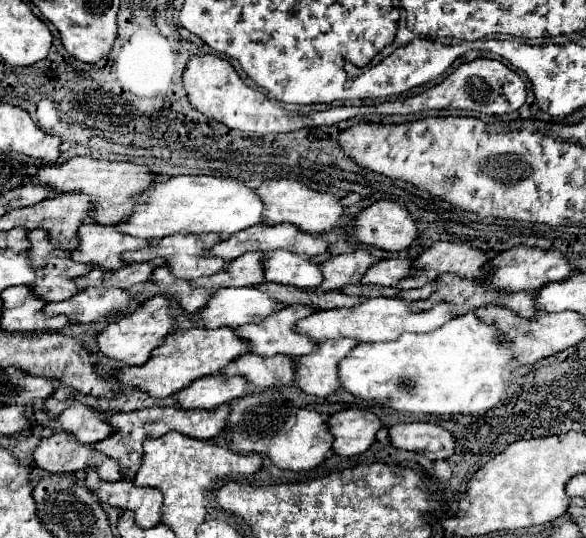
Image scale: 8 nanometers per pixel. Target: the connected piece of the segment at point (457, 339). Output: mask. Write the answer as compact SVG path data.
M473 311L455 317L431 333L403 333L395 341L359 343L341 363L339 379L349 393L383 403L403 413L435 413L435 415L473 415L493 409L505 399L509 383L505 373L513 363L513 343L495 325L481 321Z

